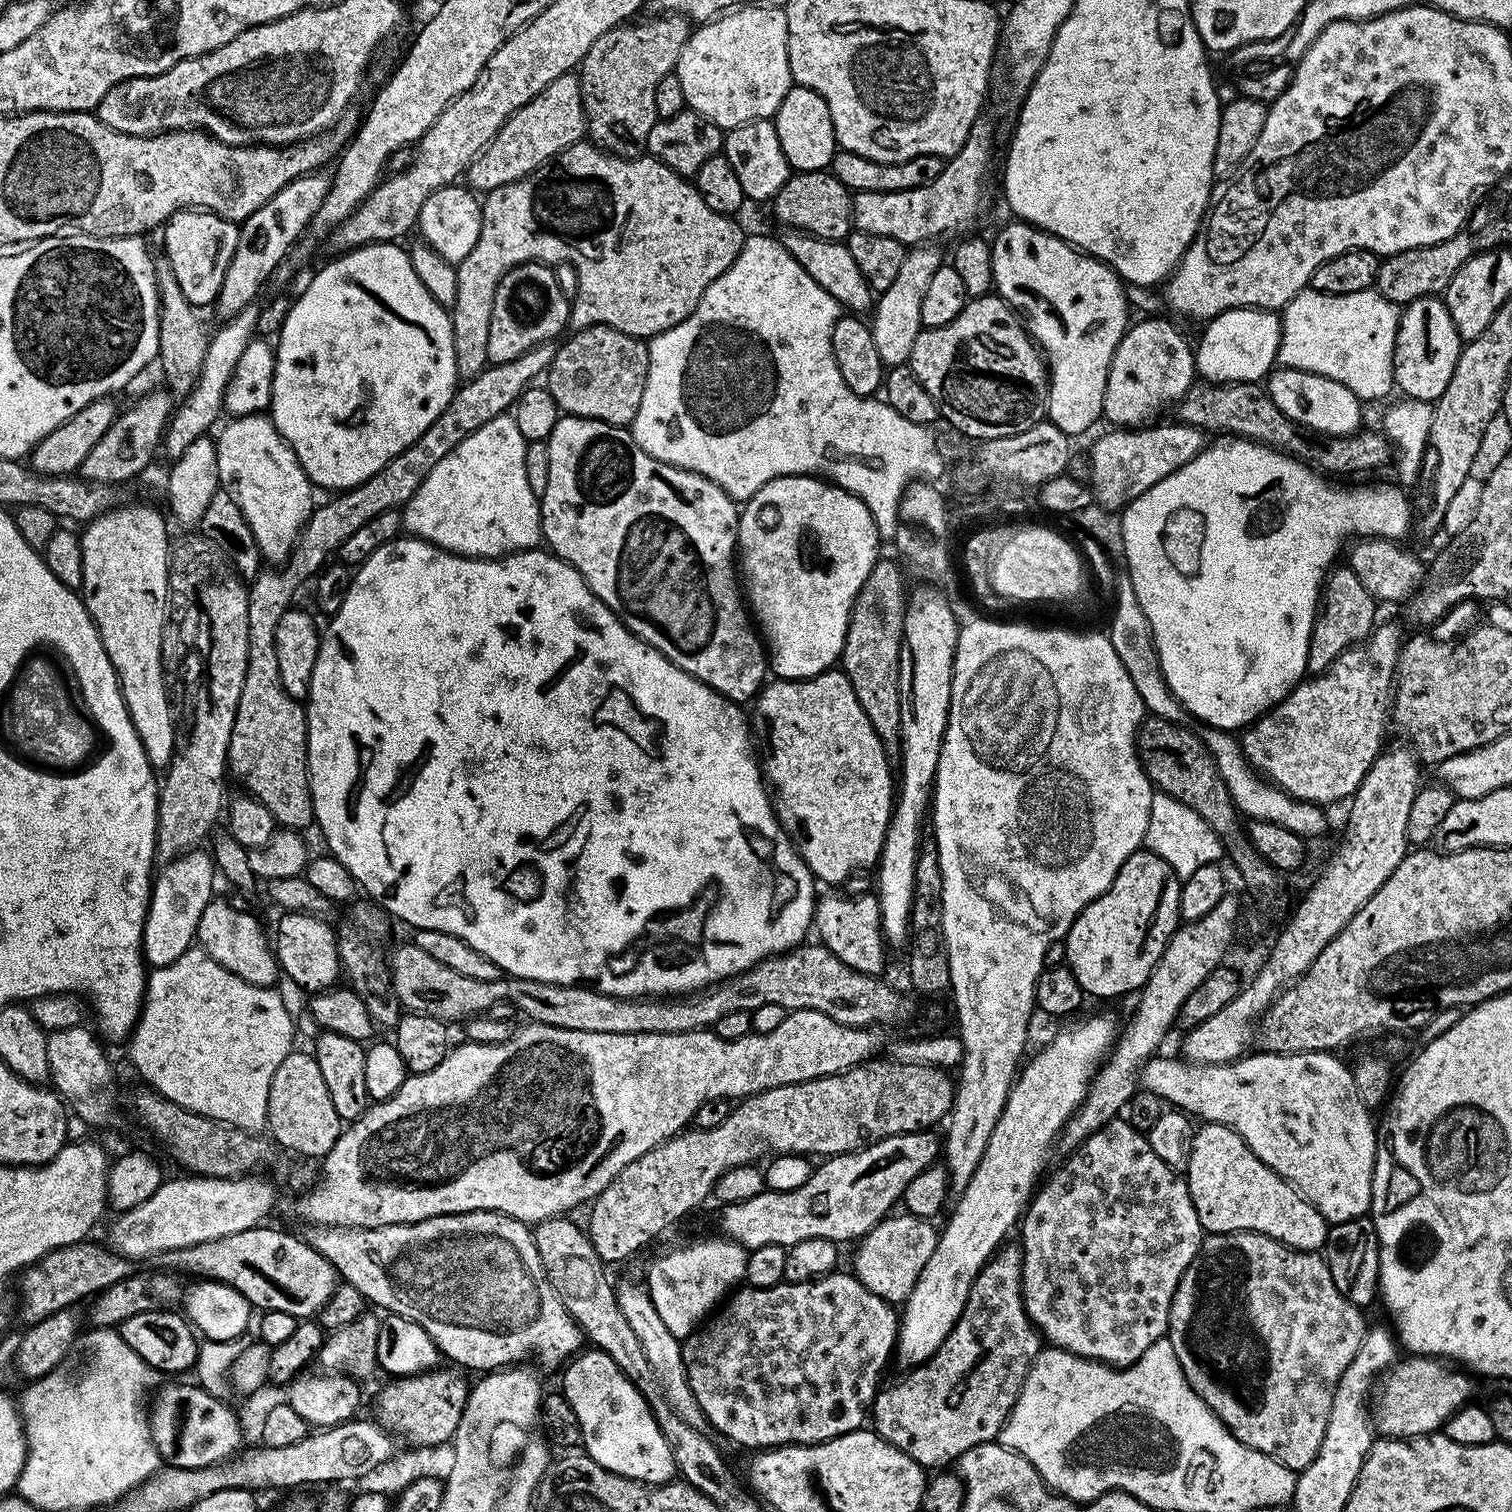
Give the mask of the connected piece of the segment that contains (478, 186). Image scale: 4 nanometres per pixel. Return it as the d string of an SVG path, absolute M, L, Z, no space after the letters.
M569 74L554 78L542 94L535 96L522 110L518 110L498 130L498 134L480 151L475 162L468 167L466 184L480 194L493 192L498 186L506 186L521 180L526 174L538 170L553 160L558 153L585 139L584 103L580 93L580 77Z

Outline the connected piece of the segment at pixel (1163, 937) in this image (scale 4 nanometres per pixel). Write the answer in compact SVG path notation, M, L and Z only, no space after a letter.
M1141 850L1130 854L1118 870L1114 882L1094 902L1090 902L1078 914L1070 926L1064 945L1068 951L1066 966L1078 978L1078 986L1084 994L1092 996L1124 996L1143 989L1155 964L1162 958L1168 940L1181 923L1180 886L1182 880L1158 854Z

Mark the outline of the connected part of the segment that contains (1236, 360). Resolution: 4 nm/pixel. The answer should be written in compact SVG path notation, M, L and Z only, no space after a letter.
M1231 308L1203 325L1200 345L1194 348L1197 373L1213 384L1247 384L1252 376L1252 328L1279 329L1280 316L1263 308Z

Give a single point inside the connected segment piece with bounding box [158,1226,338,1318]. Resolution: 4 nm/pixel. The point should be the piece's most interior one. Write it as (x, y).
(275, 1271)

